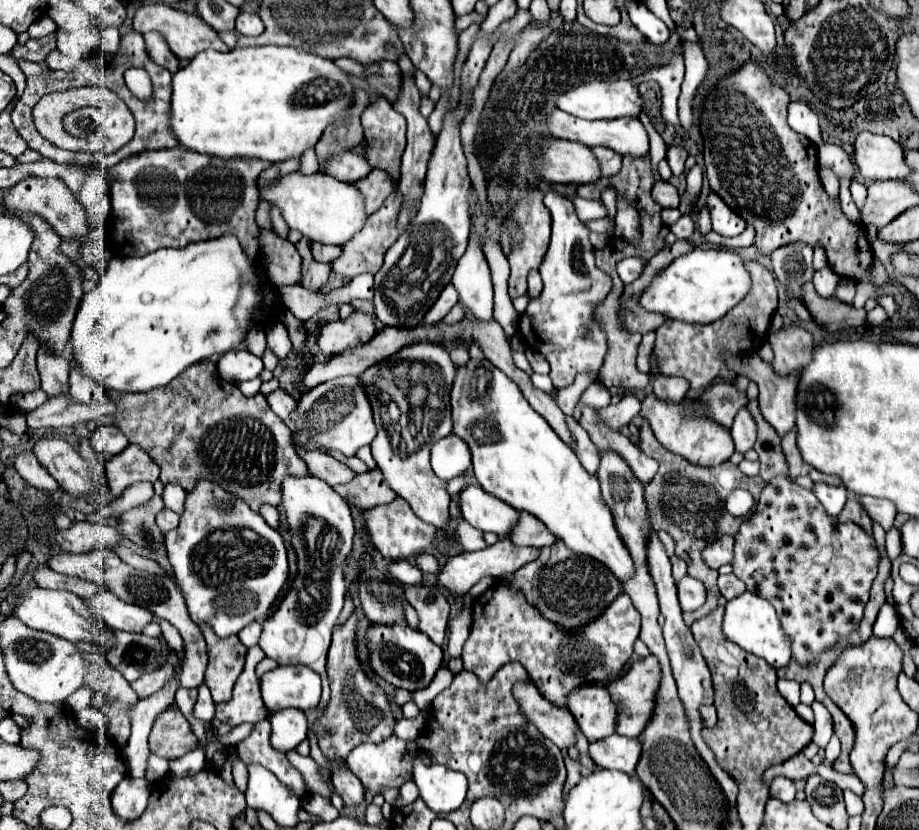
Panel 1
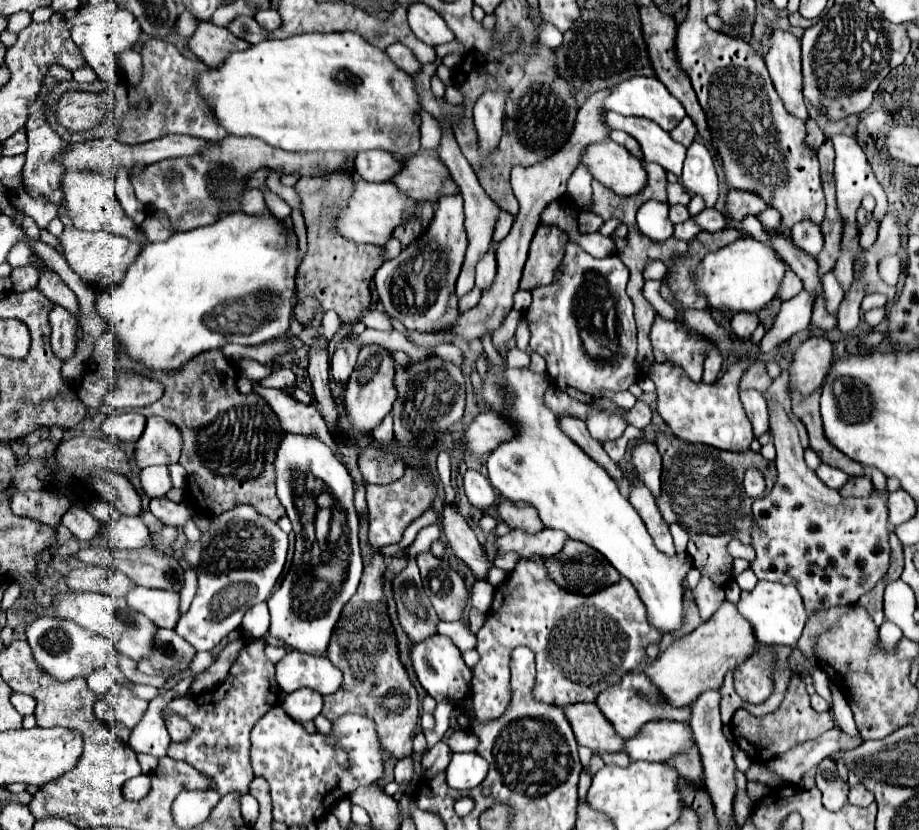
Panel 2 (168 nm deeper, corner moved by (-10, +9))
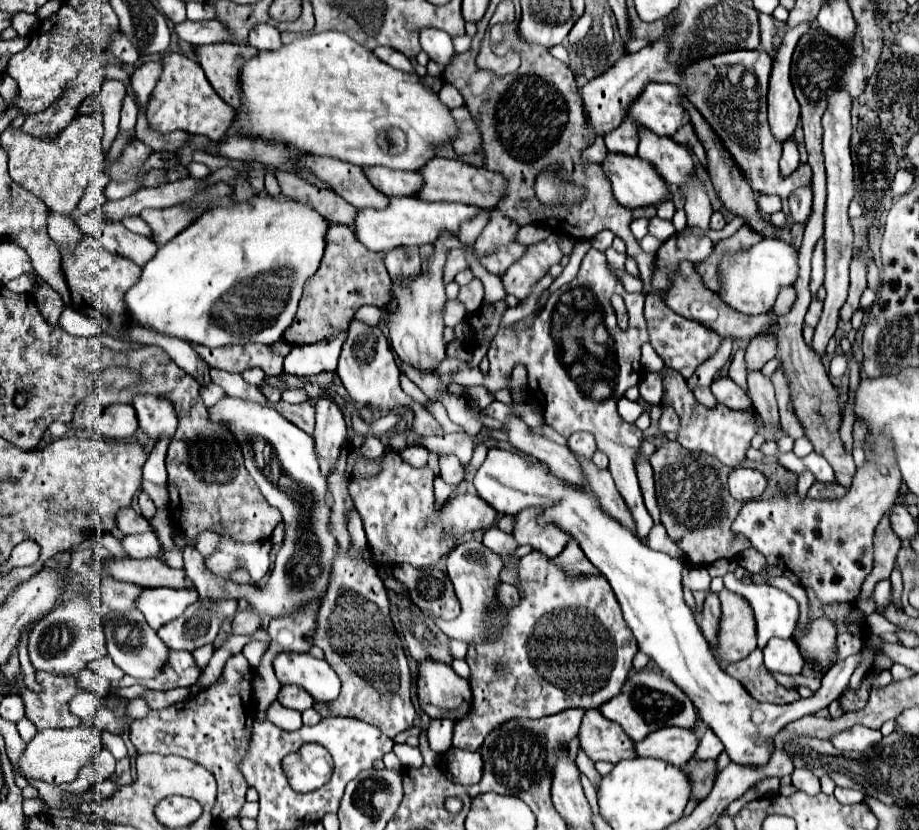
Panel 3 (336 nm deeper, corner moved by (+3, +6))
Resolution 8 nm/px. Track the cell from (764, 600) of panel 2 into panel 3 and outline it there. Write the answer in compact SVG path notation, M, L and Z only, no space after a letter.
M727 573L723 577L723 583L725 583L725 589L743 595L749 601L749 605L751 605L751 609L755 613L755 621L757 621L759 649L763 649L771 637L789 639L793 635L793 631L797 627L797 621L799 621L799 603L791 595L787 595L785 591L775 589L773 585L767 585L767 583L757 585L757 583L745 581L745 579L737 579L733 573Z

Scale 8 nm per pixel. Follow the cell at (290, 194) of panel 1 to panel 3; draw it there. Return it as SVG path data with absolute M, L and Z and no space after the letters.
M389 197L391 203L387 209L359 209L355 219L355 235L371 251L391 251L403 245L425 245L435 243L443 231L453 237L459 233L463 221L477 217L483 209L465 203L429 203L413 197Z

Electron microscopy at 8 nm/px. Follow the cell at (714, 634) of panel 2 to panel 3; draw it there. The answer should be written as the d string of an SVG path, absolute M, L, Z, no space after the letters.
M723 589L721 599L721 629L719 629L719 651L715 653L719 661L735 663L745 659L751 651L757 649L755 643L755 617L747 603L737 593Z

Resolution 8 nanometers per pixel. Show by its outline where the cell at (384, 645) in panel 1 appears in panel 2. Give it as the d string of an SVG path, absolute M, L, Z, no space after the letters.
M434 634L434 636L428 636L426 640L418 642L418 644L412 644L412 648L410 648L410 660L412 660L414 672L418 676L418 682L422 684L422 688L436 702L442 702L442 700L460 702L460 700L464 700L468 696L472 672L470 672L470 668L466 668L458 646L448 636Z

